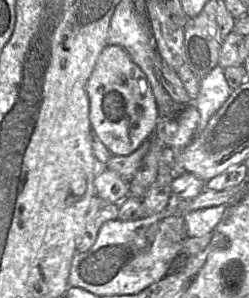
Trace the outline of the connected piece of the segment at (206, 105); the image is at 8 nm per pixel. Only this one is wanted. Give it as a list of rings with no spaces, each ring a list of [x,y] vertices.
[[[220,65],[201,80],[200,92],[193,100],[199,112],[196,134],[205,129],[209,119],[222,107],[232,92],[225,79],[224,69]]]

